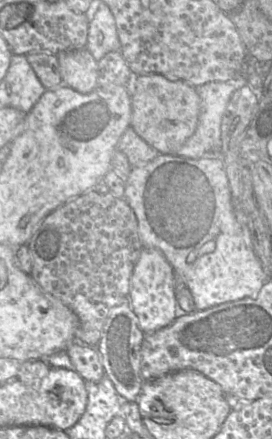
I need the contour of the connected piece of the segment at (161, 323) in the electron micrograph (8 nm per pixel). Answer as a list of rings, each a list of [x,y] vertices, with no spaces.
[[[142,248],[130,280],[129,302],[144,333],[164,328],[177,316],[188,314],[177,306],[174,269],[164,255],[155,248]]]

